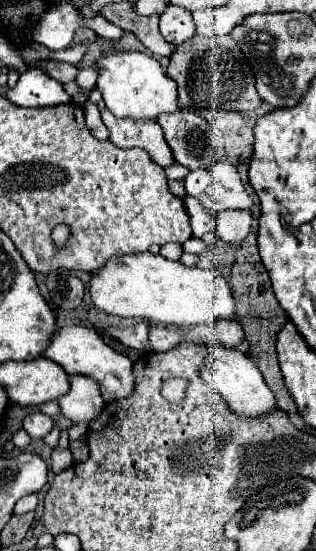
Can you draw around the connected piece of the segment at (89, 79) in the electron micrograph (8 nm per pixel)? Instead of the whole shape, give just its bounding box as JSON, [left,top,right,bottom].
[78,66,98,92]

